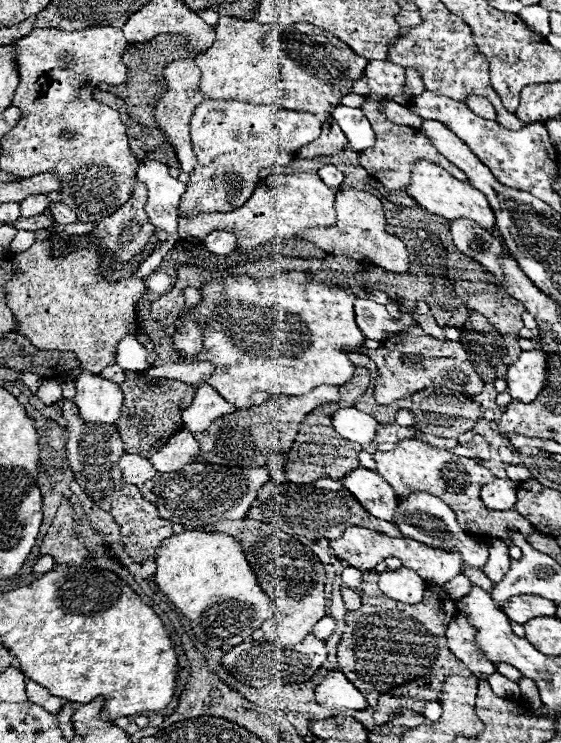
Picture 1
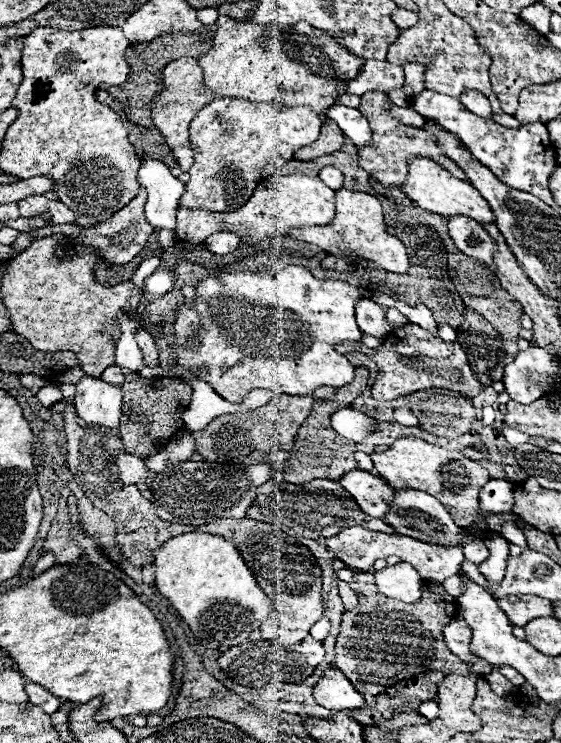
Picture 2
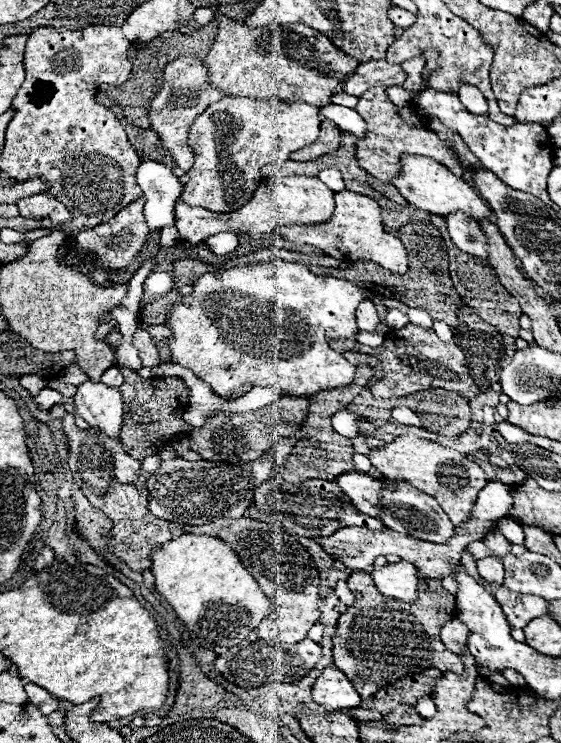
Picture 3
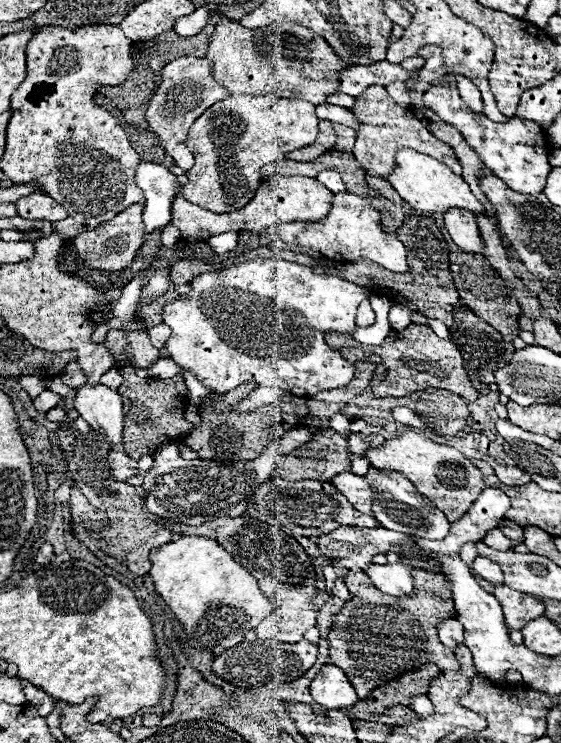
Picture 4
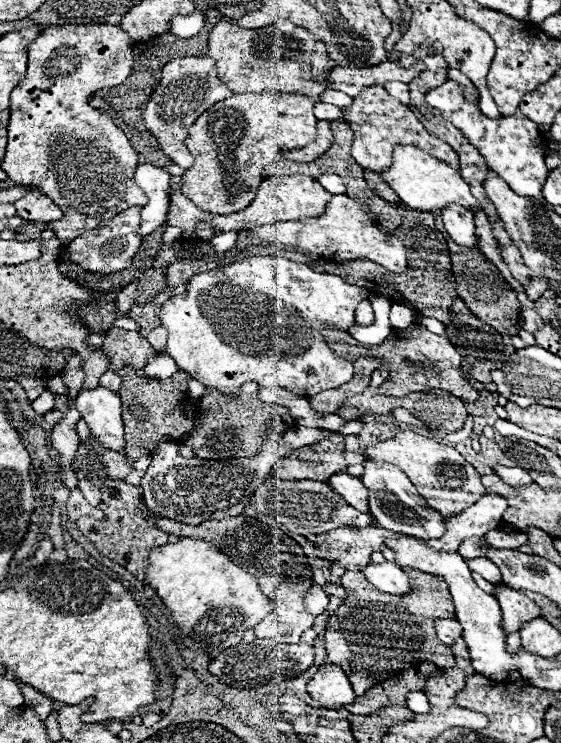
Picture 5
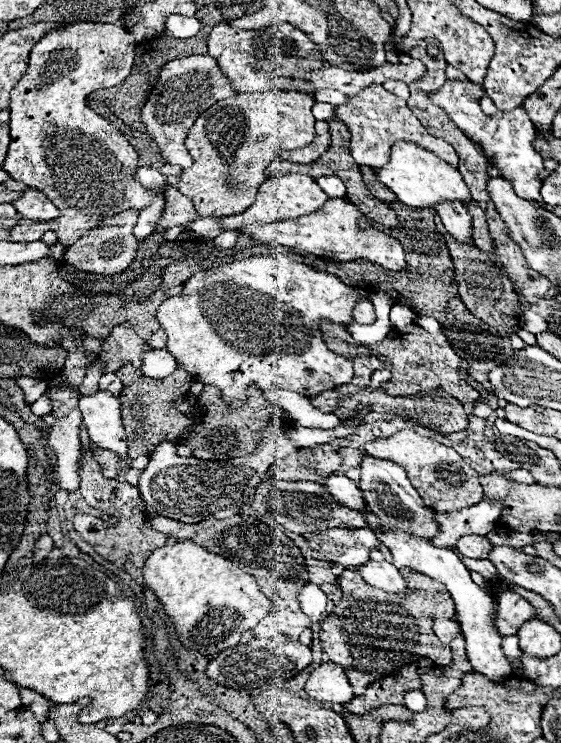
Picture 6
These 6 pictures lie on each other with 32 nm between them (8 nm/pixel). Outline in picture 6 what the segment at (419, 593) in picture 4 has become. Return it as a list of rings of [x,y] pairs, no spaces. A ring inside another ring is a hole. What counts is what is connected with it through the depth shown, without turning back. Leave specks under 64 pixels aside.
[[[402,568],[406,580],[406,592],[388,594],[366,582],[338,582],[342,598],[332,612],[322,620],[320,642],[328,660],[340,664],[354,688],[354,694],[362,694],[372,682],[396,672],[400,666],[426,656],[438,666],[452,664],[452,652],[448,644],[440,642],[432,632],[432,618],[454,614],[454,600],[446,586],[416,572]]]

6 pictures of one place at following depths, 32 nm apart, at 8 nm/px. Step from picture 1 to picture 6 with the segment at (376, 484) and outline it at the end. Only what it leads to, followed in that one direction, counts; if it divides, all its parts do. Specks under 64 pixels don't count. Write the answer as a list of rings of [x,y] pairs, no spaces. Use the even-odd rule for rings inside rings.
[[[328,476],[328,480],[324,480],[322,484],[338,504],[344,504],[356,510],[366,510],[362,490],[346,476]]]

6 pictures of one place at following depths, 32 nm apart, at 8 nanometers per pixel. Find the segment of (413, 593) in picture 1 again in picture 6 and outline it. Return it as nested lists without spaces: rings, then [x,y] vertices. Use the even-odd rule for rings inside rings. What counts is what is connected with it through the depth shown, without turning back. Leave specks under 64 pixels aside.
[[[368,560],[366,564],[362,564],[362,568],[358,568],[358,572],[364,578],[364,582],[368,582],[374,588],[380,588],[386,592],[396,592],[396,594],[406,590],[406,582],[400,576],[400,570],[396,566],[392,566],[390,562]]]

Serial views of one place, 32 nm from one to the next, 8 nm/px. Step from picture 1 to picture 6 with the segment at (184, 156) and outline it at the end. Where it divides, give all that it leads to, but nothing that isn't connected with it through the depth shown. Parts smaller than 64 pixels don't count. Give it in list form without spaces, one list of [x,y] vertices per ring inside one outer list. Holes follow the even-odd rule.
[[[192,54],[164,64],[164,68],[160,70],[160,84],[164,84],[162,90],[158,86],[152,88],[152,96],[148,96],[144,104],[144,124],[148,126],[148,132],[152,132],[152,140],[158,146],[160,158],[166,164],[178,164],[180,168],[188,168],[188,164],[192,164],[192,158],[184,148],[184,140],[190,126],[212,104],[236,96],[238,92],[230,86],[224,72],[220,72],[216,60],[208,54]]]

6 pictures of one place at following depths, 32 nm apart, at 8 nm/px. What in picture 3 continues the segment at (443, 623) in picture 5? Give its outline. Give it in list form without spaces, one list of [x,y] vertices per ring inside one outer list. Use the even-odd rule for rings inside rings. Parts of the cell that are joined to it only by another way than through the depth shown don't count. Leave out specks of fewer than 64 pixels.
[[[448,620],[448,624],[442,624],[440,628],[440,638],[444,642],[444,646],[456,654],[462,652],[462,648],[466,648],[466,638],[468,638],[468,628],[460,622],[460,620]]]

